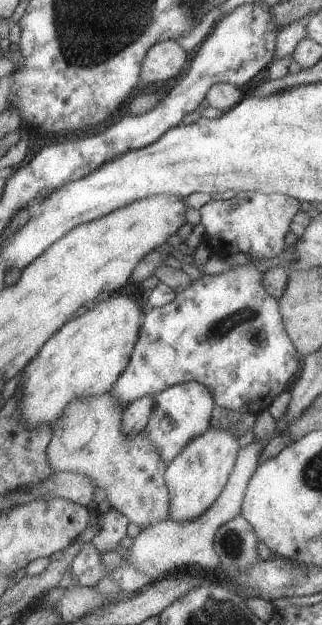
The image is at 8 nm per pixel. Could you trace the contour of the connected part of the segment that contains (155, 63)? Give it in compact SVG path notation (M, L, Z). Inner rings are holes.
M177 40L155 43L146 54L141 67L142 88L161 87L164 81L178 77L188 61L188 52Z

